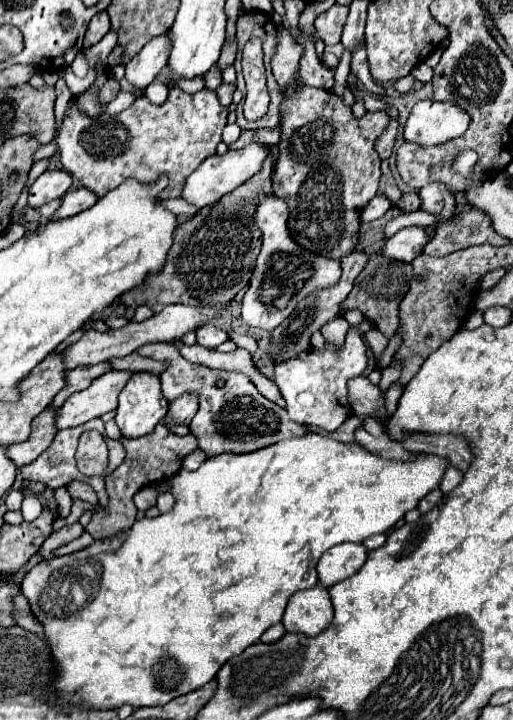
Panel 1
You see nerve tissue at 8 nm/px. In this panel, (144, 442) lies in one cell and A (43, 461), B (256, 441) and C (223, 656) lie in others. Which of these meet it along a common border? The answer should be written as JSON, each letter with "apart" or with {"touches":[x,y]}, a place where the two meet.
{"A":{"touches":[106,492]},"B":{"touches":[195,439]},"C":{"touches":[117,533]}}

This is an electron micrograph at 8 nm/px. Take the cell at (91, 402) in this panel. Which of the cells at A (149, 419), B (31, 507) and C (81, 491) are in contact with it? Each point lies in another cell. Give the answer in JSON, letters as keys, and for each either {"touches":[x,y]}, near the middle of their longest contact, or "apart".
{"A":{"touches":[121,391]},"B":"apart","C":"apart"}

